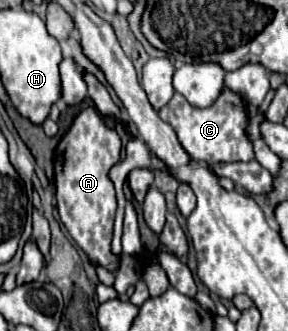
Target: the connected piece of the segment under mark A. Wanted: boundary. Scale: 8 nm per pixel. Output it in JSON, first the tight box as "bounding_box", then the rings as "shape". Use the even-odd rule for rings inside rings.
{"bounding_box":[55,107,121,271],"shape":[[[87,107],[75,117],[55,149],[55,187],[61,223],[65,223],[69,235],[87,253],[89,261],[109,271],[117,271],[121,263],[121,255],[111,251],[117,197],[109,179],[109,169],[121,159],[121,147],[119,133],[105,125],[103,115],[95,107]]]}

